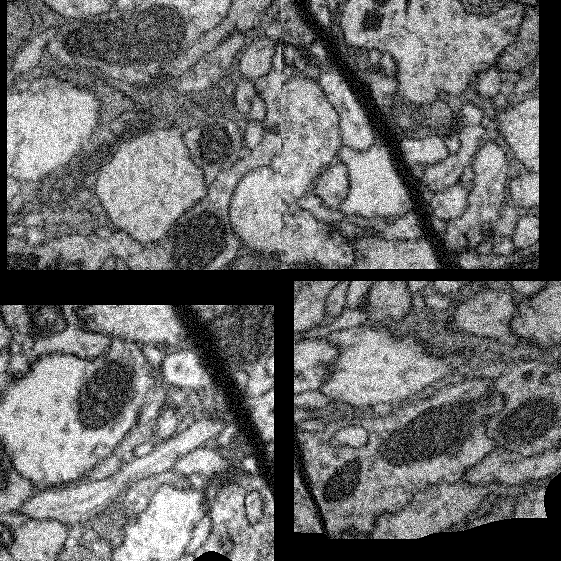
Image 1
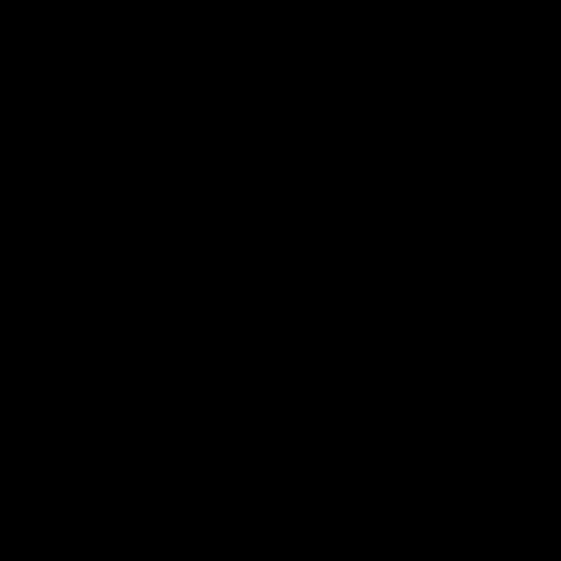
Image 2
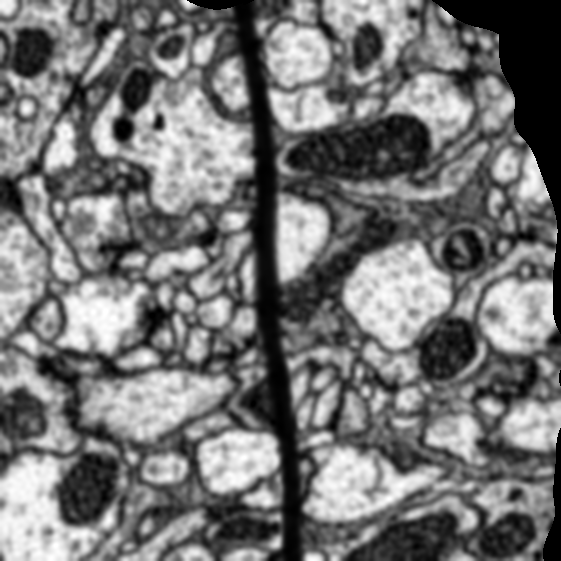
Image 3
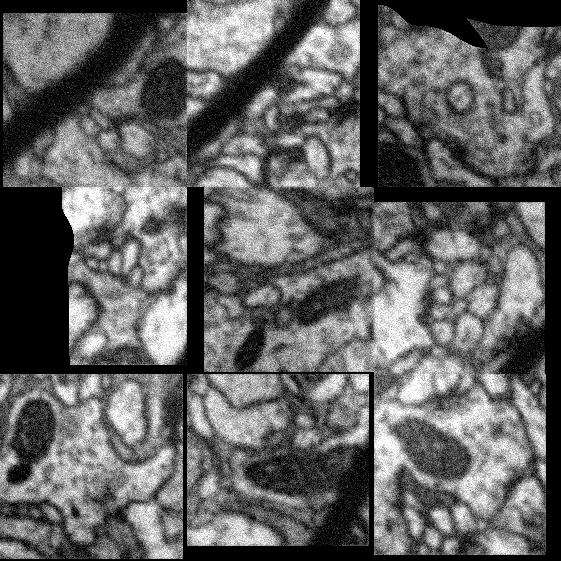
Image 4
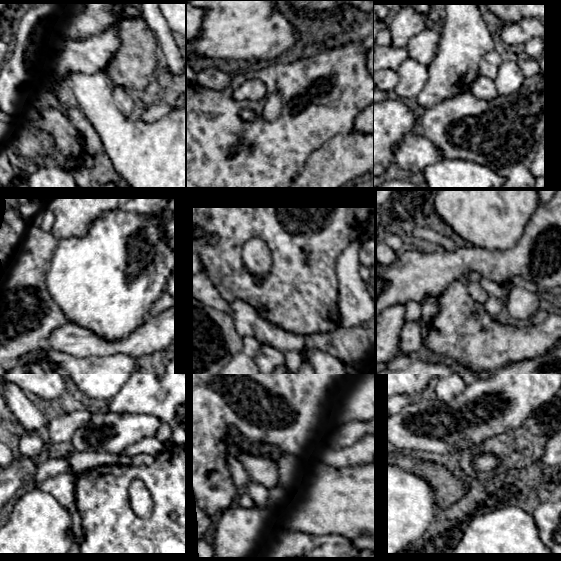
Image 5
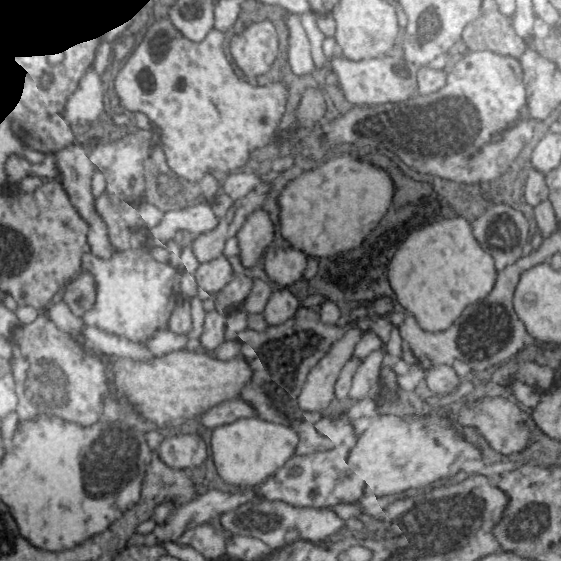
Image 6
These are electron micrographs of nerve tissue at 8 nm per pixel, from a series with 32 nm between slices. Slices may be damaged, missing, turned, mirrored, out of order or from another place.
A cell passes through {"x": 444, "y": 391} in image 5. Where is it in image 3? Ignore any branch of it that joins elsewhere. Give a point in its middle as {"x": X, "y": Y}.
{"x": 367, "y": 107}

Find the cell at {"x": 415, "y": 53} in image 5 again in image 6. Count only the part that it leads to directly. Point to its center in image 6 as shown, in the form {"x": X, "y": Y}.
{"x": 213, "y": 276}

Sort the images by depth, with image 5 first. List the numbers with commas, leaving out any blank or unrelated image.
5, 4, 1, 3, 6

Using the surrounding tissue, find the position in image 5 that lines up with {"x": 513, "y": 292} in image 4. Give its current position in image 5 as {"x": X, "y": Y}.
{"x": 457, "y": 36}

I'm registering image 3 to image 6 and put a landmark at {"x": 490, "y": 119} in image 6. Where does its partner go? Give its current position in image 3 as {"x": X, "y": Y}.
{"x": 442, "y": 135}

